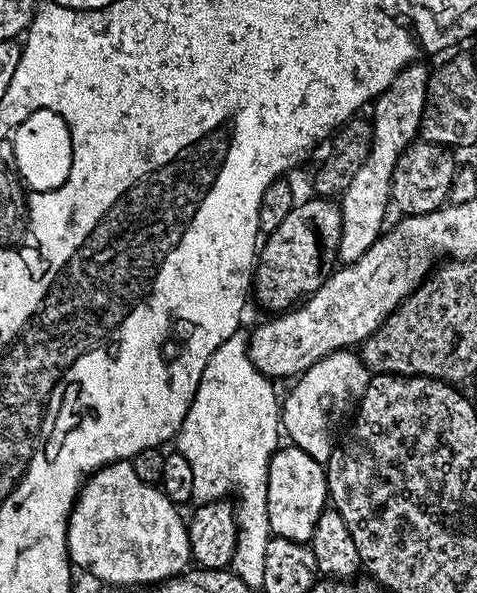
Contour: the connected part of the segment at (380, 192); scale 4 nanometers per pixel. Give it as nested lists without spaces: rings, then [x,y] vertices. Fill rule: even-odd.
[[[415,60],[409,66],[396,72],[396,80],[372,103],[374,118],[372,128],[372,148],[368,160],[360,164],[360,172],[352,176],[352,184],[340,196],[342,208],[342,231],[338,245],[338,262],[349,264],[360,260],[368,248],[383,233],[386,222],[386,209],[390,210],[393,169],[406,147],[419,137],[422,128],[422,116],[426,113],[426,88],[430,83],[432,70],[422,60]]]

